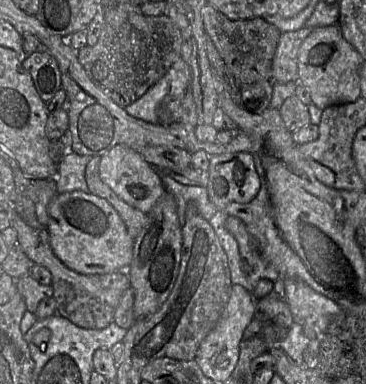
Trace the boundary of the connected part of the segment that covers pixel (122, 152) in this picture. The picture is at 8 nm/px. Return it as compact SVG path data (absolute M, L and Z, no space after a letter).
M123 144L114 146L101 156L99 176L120 199L145 214L166 193L159 171L154 164L141 152Z

